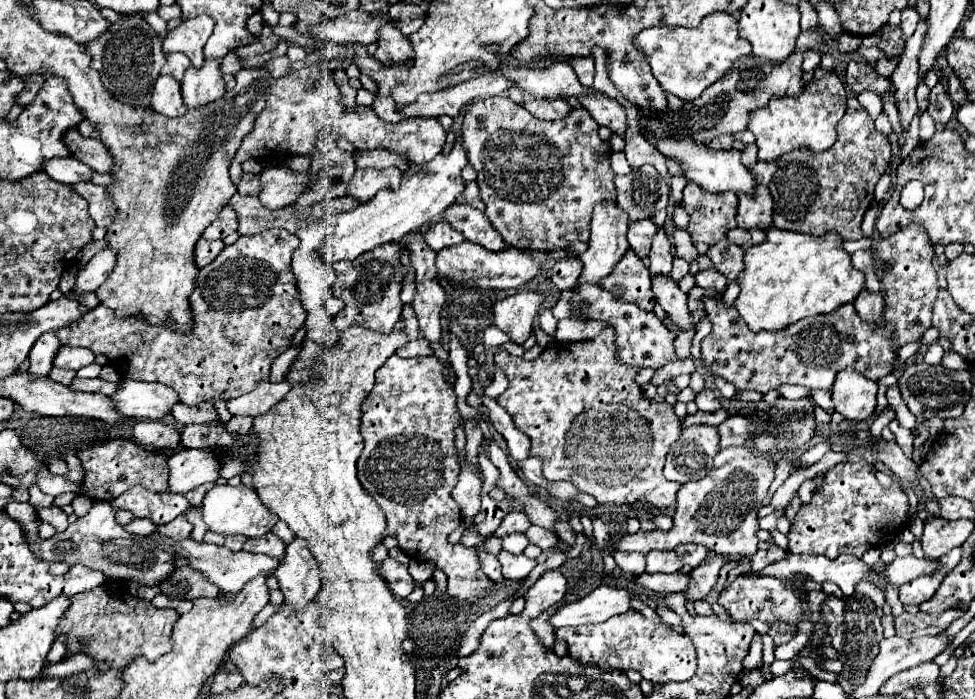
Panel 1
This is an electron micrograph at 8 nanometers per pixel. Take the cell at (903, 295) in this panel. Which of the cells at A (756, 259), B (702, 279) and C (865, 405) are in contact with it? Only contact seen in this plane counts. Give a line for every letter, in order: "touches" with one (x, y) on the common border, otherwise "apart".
A: touches (786, 326)
B: touches (712, 290)
C: touches (852, 369)

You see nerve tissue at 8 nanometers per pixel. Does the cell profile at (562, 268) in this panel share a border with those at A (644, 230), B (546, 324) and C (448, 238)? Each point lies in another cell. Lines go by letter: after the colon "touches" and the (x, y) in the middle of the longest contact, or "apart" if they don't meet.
A: apart
B: apart
C: apart

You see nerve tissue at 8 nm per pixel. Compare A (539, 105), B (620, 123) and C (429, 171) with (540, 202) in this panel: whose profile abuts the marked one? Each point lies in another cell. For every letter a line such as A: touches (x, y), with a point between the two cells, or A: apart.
A: touches (546, 119)
B: touches (592, 116)
C: touches (464, 150)

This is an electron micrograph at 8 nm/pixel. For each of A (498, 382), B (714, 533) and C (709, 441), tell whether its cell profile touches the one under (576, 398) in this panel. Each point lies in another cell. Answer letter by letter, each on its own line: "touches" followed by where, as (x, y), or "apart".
A: touches (507, 381)
B: touches (676, 494)
C: touches (665, 459)

